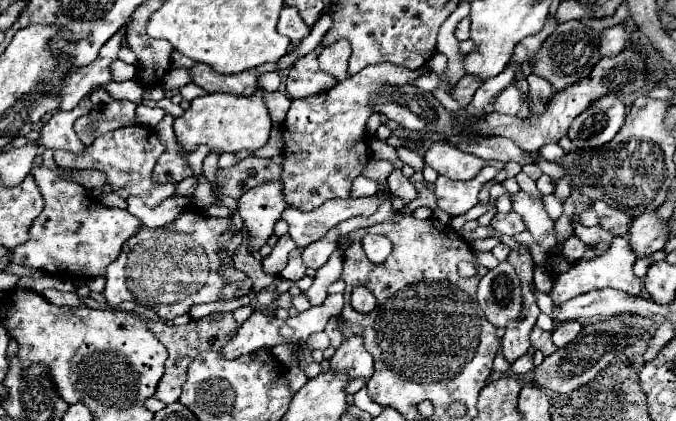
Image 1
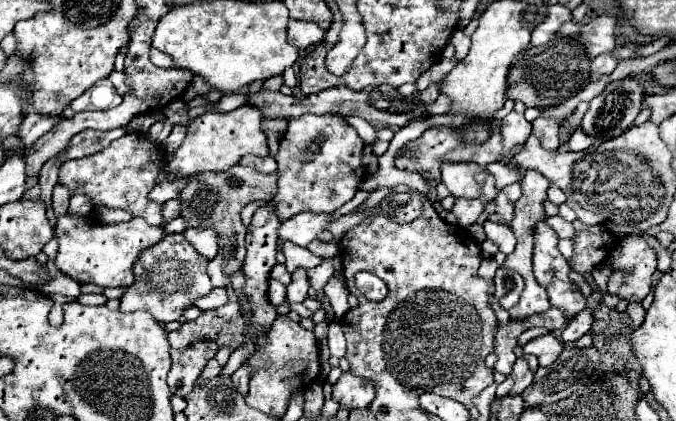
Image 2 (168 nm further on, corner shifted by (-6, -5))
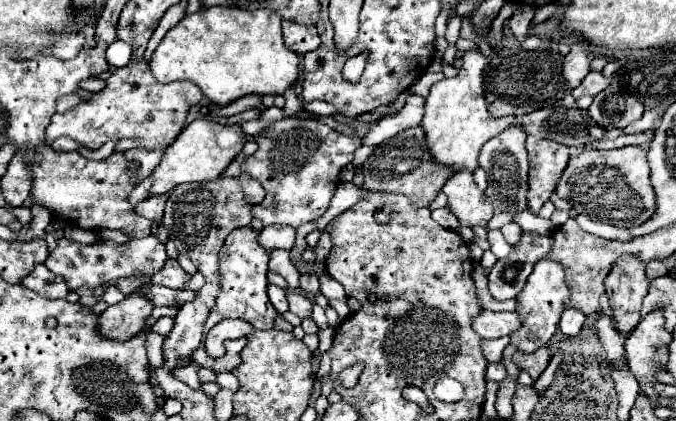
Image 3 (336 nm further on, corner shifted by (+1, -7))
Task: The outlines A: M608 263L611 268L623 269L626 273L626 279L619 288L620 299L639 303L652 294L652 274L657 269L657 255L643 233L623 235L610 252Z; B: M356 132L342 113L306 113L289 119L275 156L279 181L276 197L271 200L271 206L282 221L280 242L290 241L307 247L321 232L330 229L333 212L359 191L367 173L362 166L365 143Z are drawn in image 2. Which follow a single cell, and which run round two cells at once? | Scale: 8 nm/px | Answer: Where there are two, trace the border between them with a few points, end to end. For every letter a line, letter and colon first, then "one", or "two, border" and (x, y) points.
A: one
B: two, border (332, 213), (304, 210), (282, 221)

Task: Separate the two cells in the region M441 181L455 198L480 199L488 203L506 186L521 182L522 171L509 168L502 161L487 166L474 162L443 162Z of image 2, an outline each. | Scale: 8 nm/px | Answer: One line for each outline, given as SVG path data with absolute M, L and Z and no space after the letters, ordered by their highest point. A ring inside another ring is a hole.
M443 162L441 181L455 198L480 199L488 203L496 199L496 180L486 166L474 162Z
M502 161L491 162L489 165L487 164L486 170L494 176L496 180L496 189L498 190L501 190L512 183L521 182L523 177L521 170L518 169L514 171Z

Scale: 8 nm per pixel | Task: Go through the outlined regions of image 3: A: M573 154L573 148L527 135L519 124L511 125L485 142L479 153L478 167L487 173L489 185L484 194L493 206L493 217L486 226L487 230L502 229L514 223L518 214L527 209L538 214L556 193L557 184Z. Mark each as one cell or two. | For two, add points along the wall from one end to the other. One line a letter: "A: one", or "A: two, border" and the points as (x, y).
A: two, border (528, 135), (525, 138), (529, 164), (526, 193), (528, 208)

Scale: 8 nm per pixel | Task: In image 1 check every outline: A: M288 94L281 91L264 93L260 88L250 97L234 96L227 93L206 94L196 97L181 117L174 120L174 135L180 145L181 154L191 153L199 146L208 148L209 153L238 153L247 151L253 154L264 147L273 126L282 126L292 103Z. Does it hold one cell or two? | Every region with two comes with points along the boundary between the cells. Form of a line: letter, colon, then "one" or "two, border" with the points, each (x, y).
A: two, border (265, 93), (264, 104), (274, 125)

